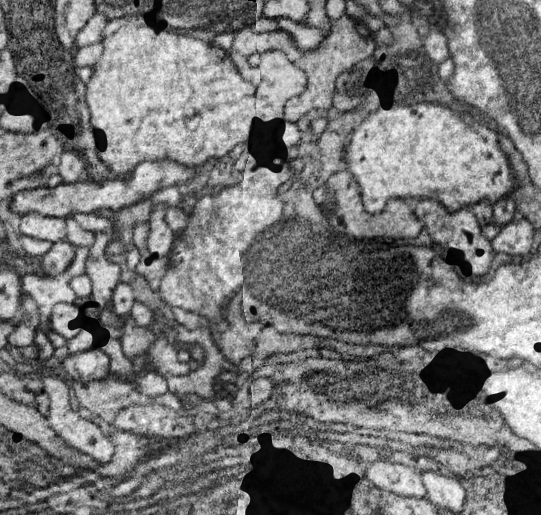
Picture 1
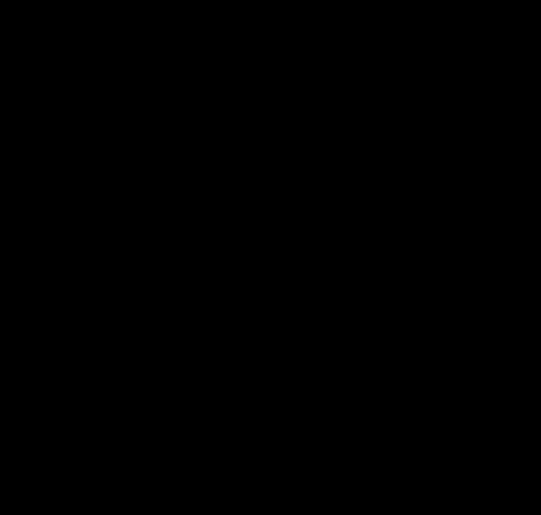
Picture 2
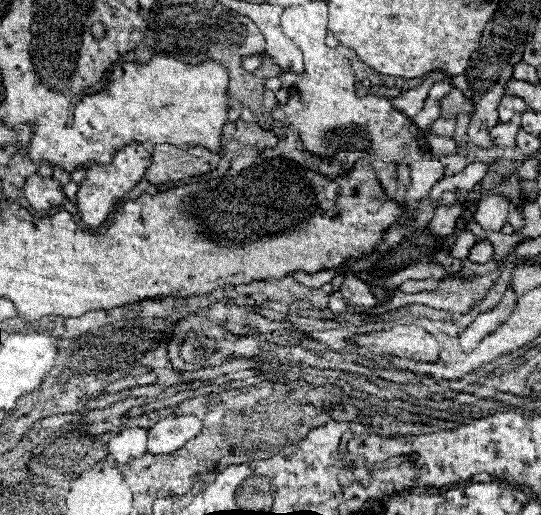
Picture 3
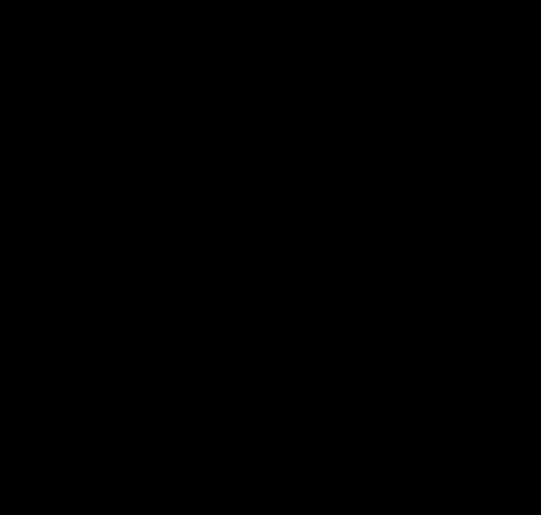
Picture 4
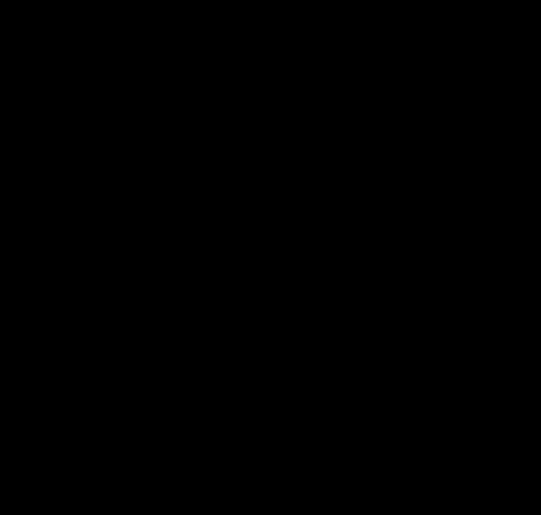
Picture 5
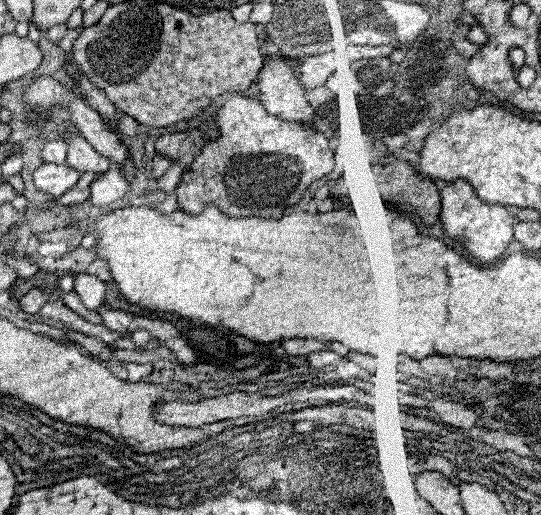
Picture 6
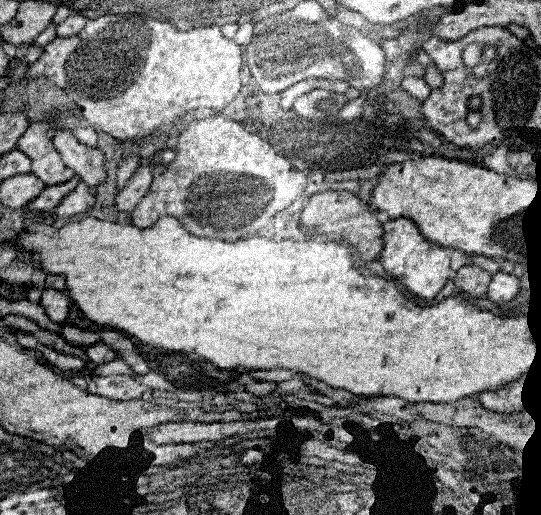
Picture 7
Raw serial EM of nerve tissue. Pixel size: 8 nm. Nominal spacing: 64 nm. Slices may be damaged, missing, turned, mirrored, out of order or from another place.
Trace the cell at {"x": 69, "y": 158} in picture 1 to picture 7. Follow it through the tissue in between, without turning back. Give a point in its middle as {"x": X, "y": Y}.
{"x": 14, "y": 163}

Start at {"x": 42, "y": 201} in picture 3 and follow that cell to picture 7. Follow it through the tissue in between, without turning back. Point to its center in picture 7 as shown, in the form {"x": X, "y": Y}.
{"x": 504, "y": 288}

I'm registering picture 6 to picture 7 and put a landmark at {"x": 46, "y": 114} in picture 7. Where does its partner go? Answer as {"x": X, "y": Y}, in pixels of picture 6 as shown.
{"x": 76, "y": 103}

